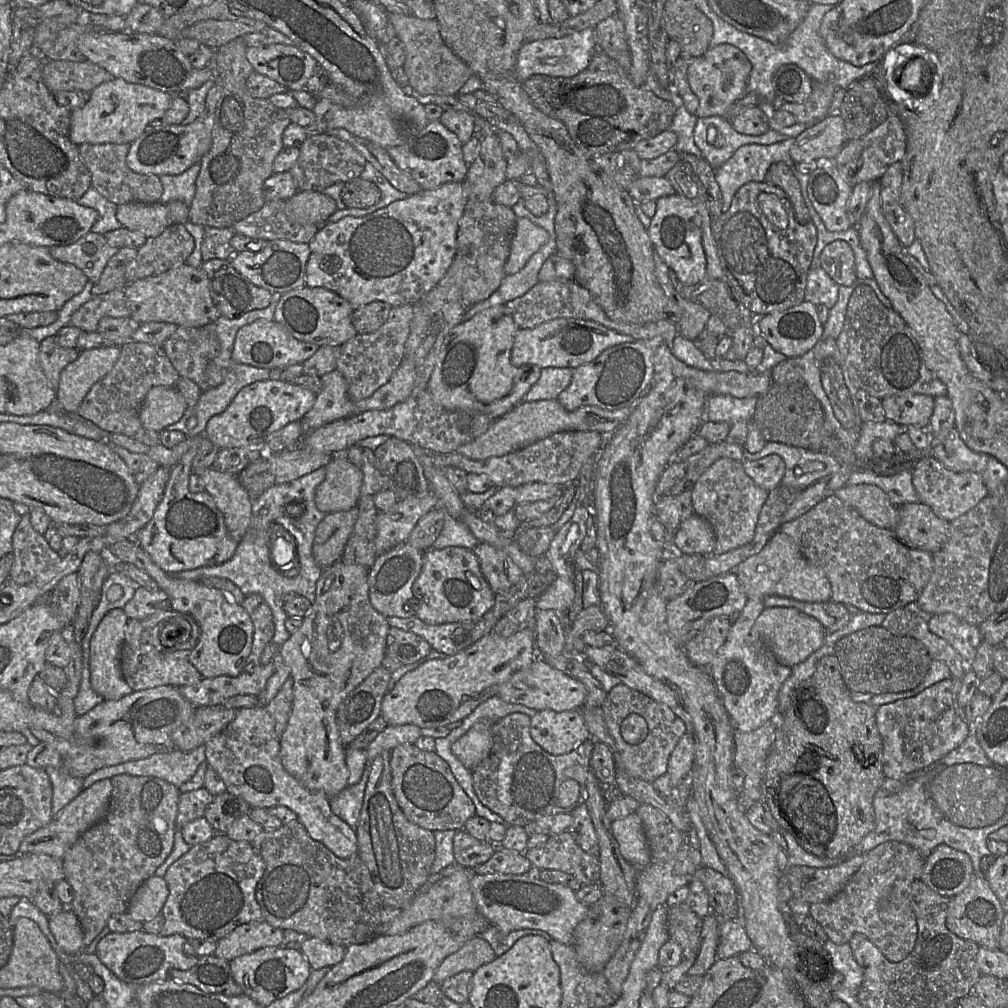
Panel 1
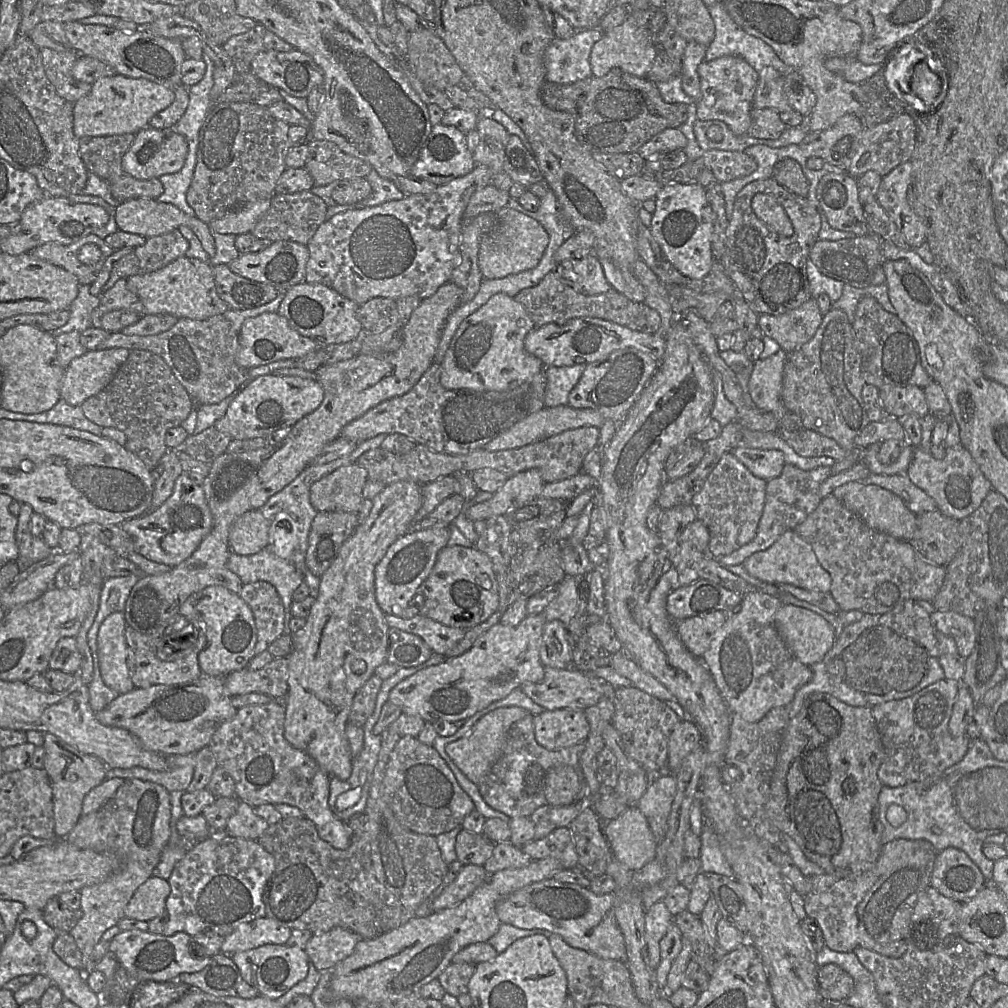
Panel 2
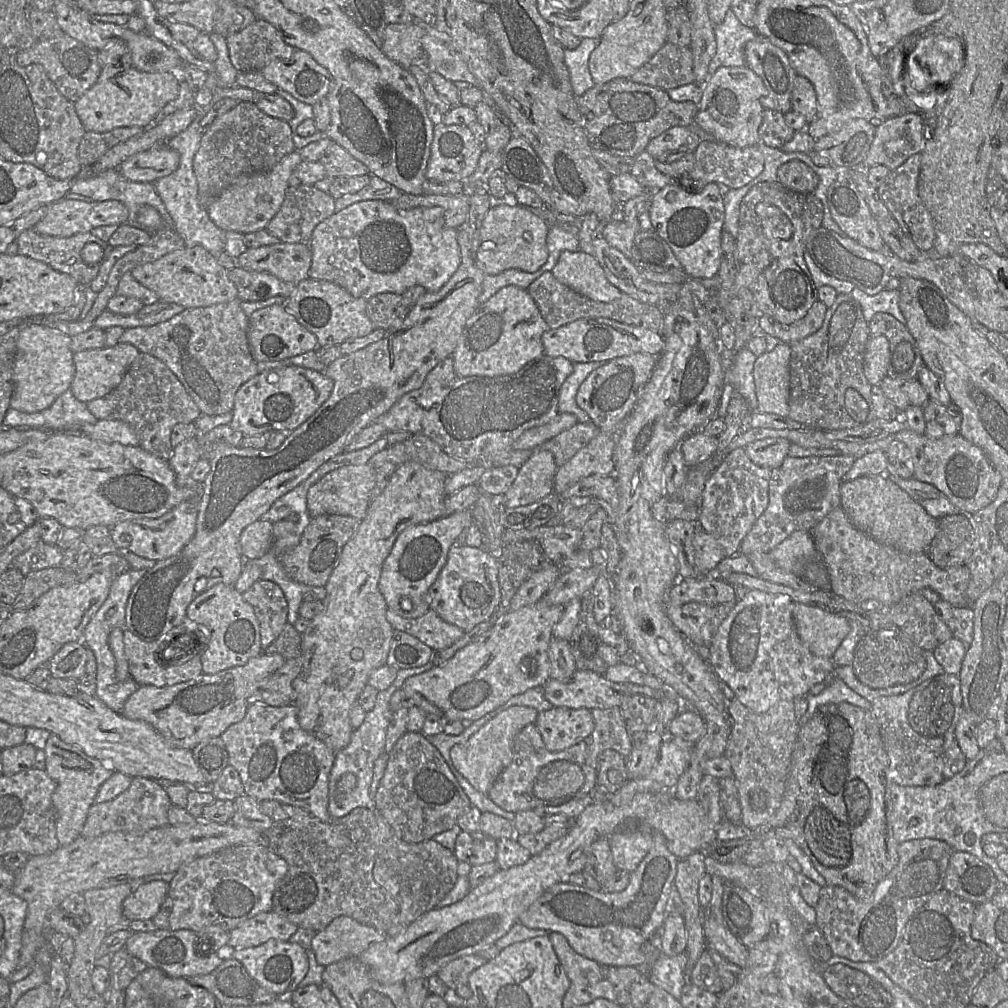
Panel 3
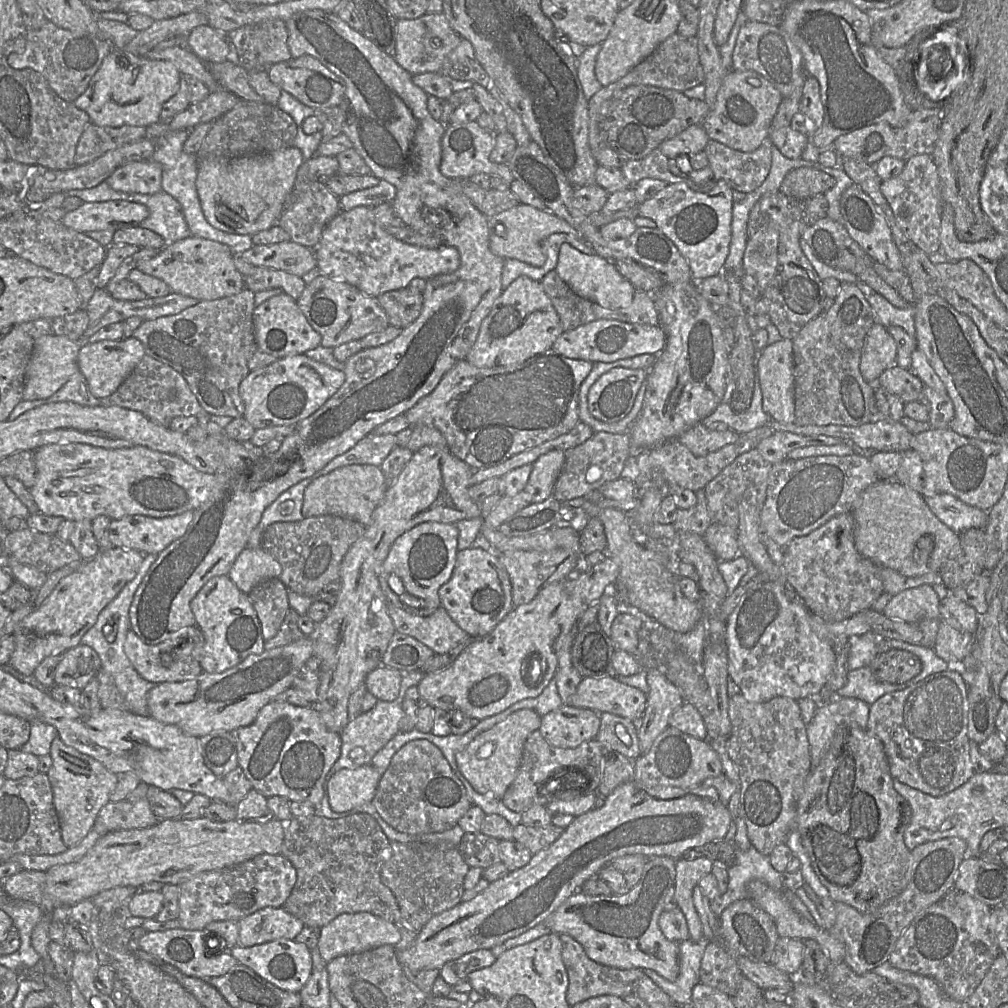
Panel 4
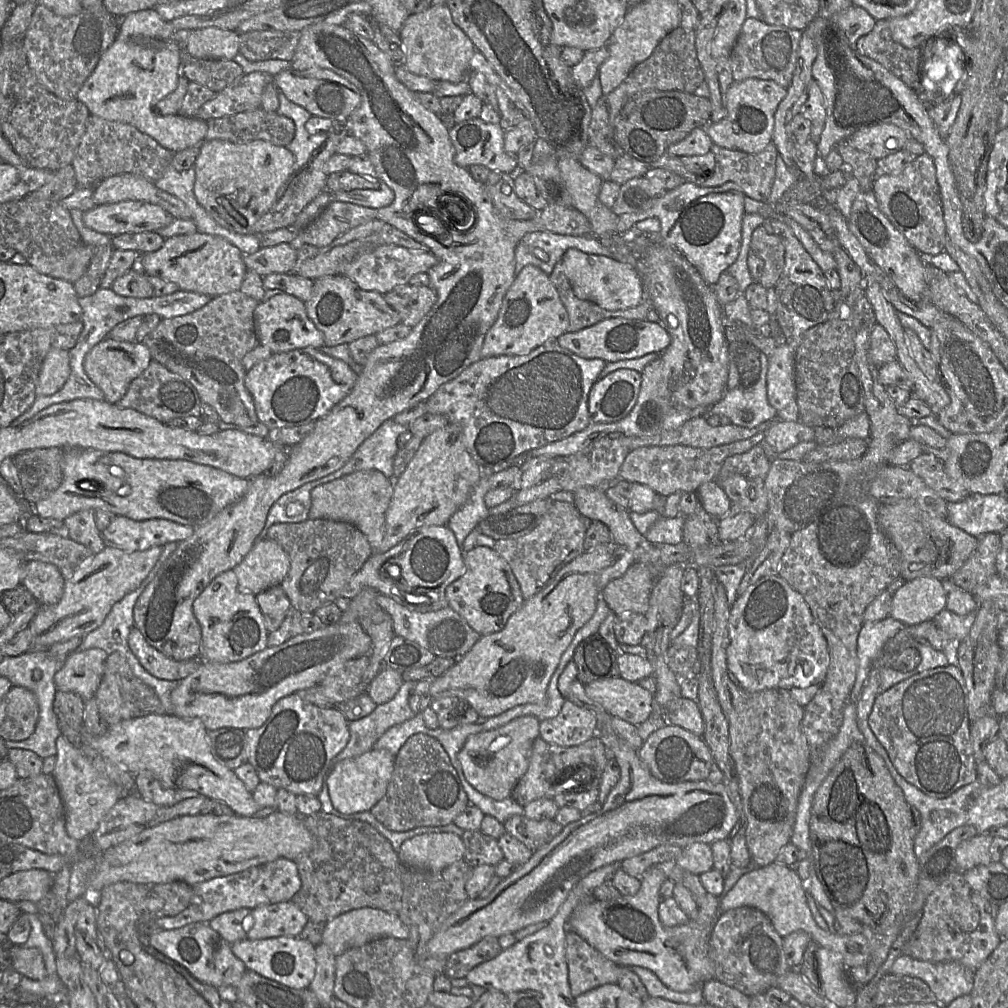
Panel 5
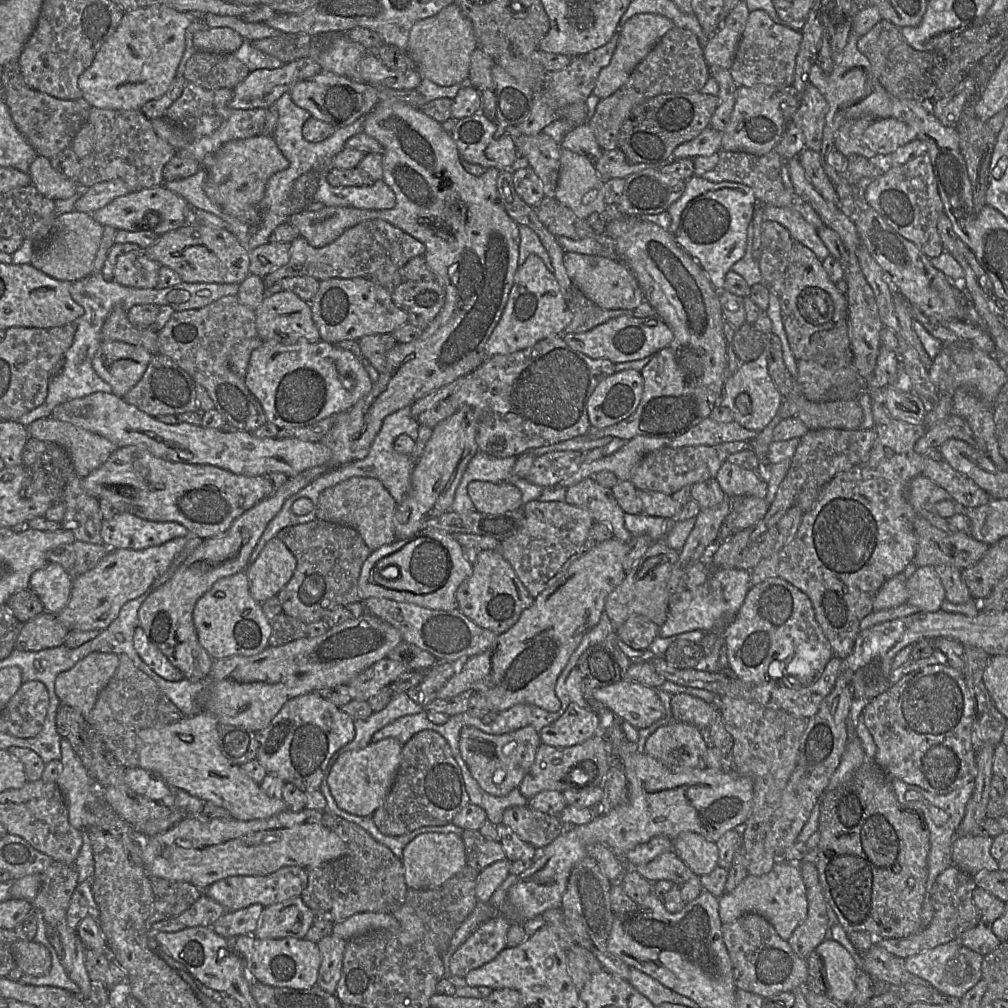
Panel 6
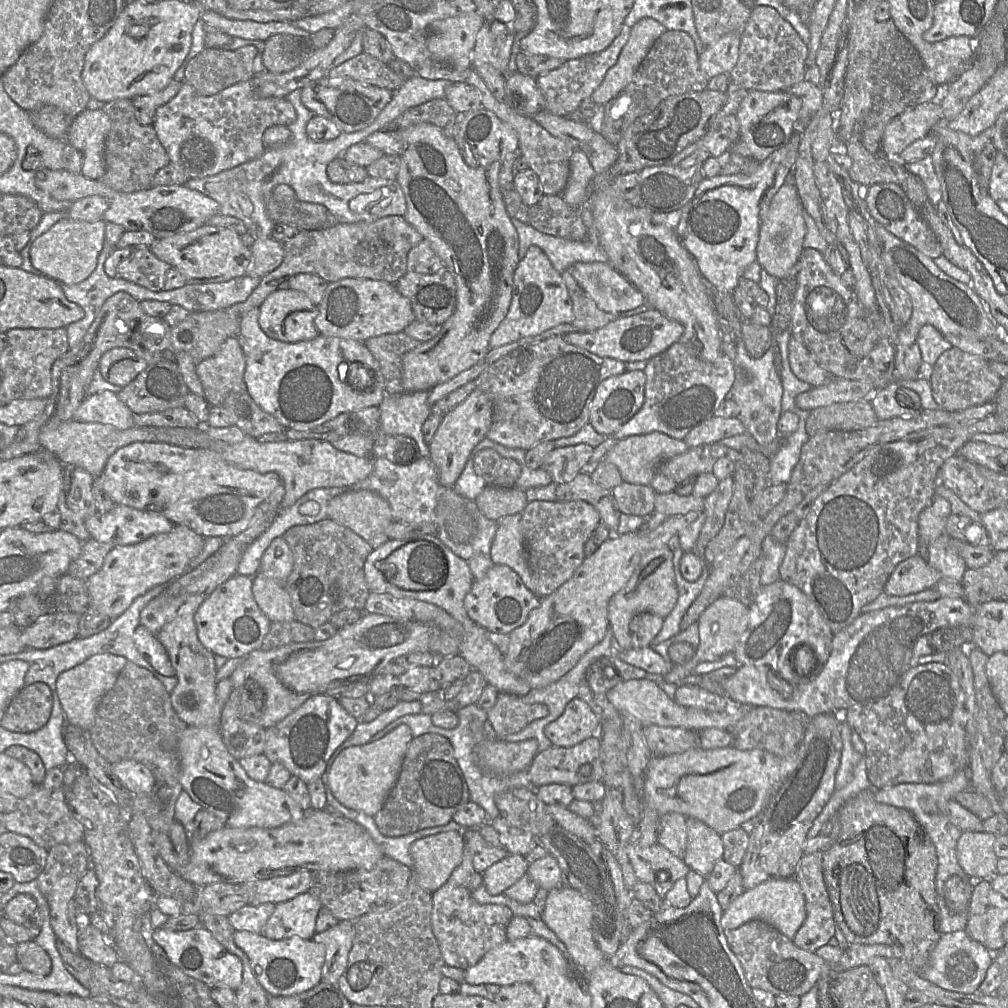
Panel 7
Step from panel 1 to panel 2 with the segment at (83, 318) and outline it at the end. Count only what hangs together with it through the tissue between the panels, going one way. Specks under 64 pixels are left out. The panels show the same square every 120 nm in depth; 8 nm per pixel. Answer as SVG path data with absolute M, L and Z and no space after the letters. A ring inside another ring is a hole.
M124 278L119 279L111 289L103 291L100 295L100 304L92 313L93 327L99 327L99 321L104 314L117 310L144 314L142 301L127 288L127 279Z

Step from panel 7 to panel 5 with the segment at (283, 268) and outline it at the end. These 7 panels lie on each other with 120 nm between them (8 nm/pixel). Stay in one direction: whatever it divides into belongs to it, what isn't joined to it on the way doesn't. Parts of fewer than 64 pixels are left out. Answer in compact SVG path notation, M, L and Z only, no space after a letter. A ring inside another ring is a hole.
M373 219L351 228L324 247L316 247L304 242L298 242L297 261L293 273L313 280L322 276L342 275L345 265L351 262L358 254L386 244L402 246L415 252L430 251L426 245L417 242L394 226L382 220Z

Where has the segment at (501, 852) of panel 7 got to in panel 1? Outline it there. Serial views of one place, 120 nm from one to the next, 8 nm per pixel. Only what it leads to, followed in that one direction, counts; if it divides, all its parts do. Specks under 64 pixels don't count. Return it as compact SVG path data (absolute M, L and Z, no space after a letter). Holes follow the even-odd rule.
M458 830L453 838L455 861L465 868L475 868L485 863L496 849L496 844L488 840L480 841L465 830Z

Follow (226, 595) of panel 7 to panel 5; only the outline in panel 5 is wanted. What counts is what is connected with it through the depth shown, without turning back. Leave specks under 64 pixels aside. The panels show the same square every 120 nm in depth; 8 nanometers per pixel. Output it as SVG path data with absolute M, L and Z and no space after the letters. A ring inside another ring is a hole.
M233 570L217 575L194 600L192 610L201 628L199 661L238 662L267 647L269 633L255 595L239 586Z

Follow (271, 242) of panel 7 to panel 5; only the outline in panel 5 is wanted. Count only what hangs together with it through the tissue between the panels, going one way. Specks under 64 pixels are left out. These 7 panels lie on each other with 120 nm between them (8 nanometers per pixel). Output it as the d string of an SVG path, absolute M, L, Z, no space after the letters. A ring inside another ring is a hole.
M279 243L260 247L258 251L243 256L247 269L262 277L272 273L293 273L297 261L297 243Z

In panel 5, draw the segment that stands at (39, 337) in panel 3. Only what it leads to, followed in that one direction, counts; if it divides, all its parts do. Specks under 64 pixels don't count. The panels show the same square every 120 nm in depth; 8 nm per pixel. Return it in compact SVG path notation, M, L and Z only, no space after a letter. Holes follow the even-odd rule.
M51 349L42 364L36 384L37 396L52 395L60 390L70 375L69 350Z

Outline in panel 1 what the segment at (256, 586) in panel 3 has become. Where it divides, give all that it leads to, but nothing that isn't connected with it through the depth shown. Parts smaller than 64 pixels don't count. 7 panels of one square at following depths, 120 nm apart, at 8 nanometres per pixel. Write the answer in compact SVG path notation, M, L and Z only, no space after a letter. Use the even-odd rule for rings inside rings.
M258 593L245 596L241 605L252 619L254 631L251 652L246 660L244 671L253 671L260 666L260 656L264 647L272 642L274 622L270 607Z

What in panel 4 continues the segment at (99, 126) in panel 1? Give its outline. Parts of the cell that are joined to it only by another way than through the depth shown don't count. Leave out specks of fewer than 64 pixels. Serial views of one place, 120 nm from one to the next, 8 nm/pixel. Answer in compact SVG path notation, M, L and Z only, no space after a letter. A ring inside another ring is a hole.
M114 48L104 57L85 92L73 103L88 114L91 123L98 126L147 127L160 121L161 108L179 90L181 76L169 61L134 56ZM122 54L127 58L124 66L119 63Z

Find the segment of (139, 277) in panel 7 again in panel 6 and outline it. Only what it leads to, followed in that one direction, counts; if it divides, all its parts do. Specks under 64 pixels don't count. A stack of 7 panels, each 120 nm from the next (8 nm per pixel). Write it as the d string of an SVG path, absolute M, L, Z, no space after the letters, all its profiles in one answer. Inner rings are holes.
M137 249L118 259L113 281L132 288L154 289L161 267L146 255L145 250Z

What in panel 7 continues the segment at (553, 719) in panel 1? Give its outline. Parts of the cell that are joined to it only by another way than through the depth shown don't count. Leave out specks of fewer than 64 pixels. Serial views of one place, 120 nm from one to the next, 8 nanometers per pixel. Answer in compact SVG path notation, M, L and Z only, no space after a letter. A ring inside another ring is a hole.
M576 697L567 703L556 720L545 726L544 734L554 746L572 747L597 735L599 728L600 716Z

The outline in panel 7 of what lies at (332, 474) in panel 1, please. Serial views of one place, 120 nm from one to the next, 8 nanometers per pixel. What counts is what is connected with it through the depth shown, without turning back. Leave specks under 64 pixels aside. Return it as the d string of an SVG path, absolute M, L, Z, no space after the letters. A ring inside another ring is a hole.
M351 490L327 504L327 518L351 529L373 549L389 540L386 528L393 522L389 503L369 490Z

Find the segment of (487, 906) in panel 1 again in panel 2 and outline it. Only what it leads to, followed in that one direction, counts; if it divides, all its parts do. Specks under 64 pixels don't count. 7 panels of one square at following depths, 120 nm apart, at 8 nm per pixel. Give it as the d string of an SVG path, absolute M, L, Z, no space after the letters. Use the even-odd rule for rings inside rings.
M548 878L504 897L497 903L496 912L502 923L521 929L544 929L560 935L571 947L626 963L626 943L615 918L616 906L614 893L596 895L589 888Z

